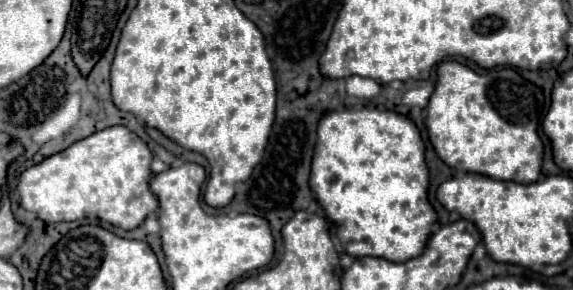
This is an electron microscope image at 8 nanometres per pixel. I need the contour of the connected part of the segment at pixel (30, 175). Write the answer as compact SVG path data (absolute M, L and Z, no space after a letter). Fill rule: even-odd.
M110 126L90 134L84 140L74 142L66 150L52 154L40 164L24 170L18 180L18 194L22 208L34 212L44 222L72 222L82 218L100 218L122 230L132 230L144 222L144 218L158 210L158 200L150 192L150 162L152 152L148 146L132 134L126 126Z

